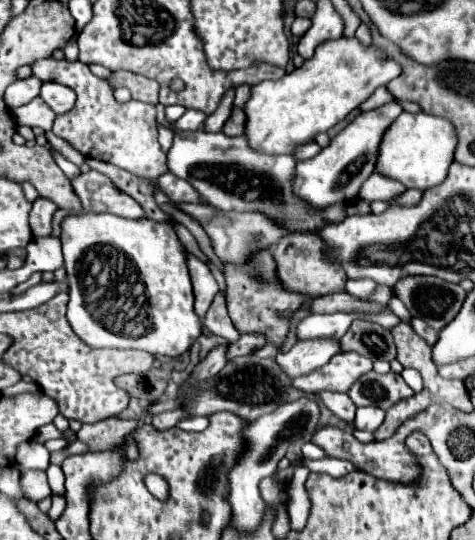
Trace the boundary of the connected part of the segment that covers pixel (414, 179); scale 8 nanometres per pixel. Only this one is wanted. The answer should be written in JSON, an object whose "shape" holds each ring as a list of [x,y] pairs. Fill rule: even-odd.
{"shape":[[[402,112],[382,138],[376,168],[394,180],[400,180],[406,188],[428,190],[444,182],[444,178],[448,176],[448,168],[454,160],[456,146],[458,146],[458,136],[448,118],[424,112],[416,114]]]}

